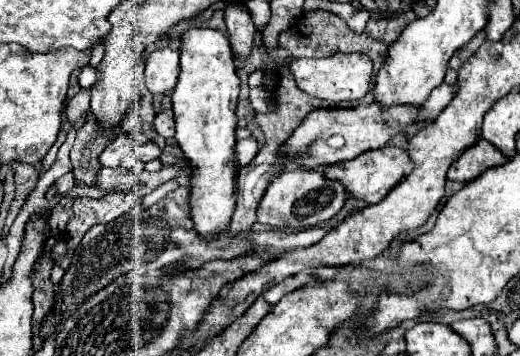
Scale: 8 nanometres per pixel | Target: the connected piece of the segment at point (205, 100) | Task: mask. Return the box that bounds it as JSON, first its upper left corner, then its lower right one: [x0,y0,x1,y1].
[173,28,241,238]

